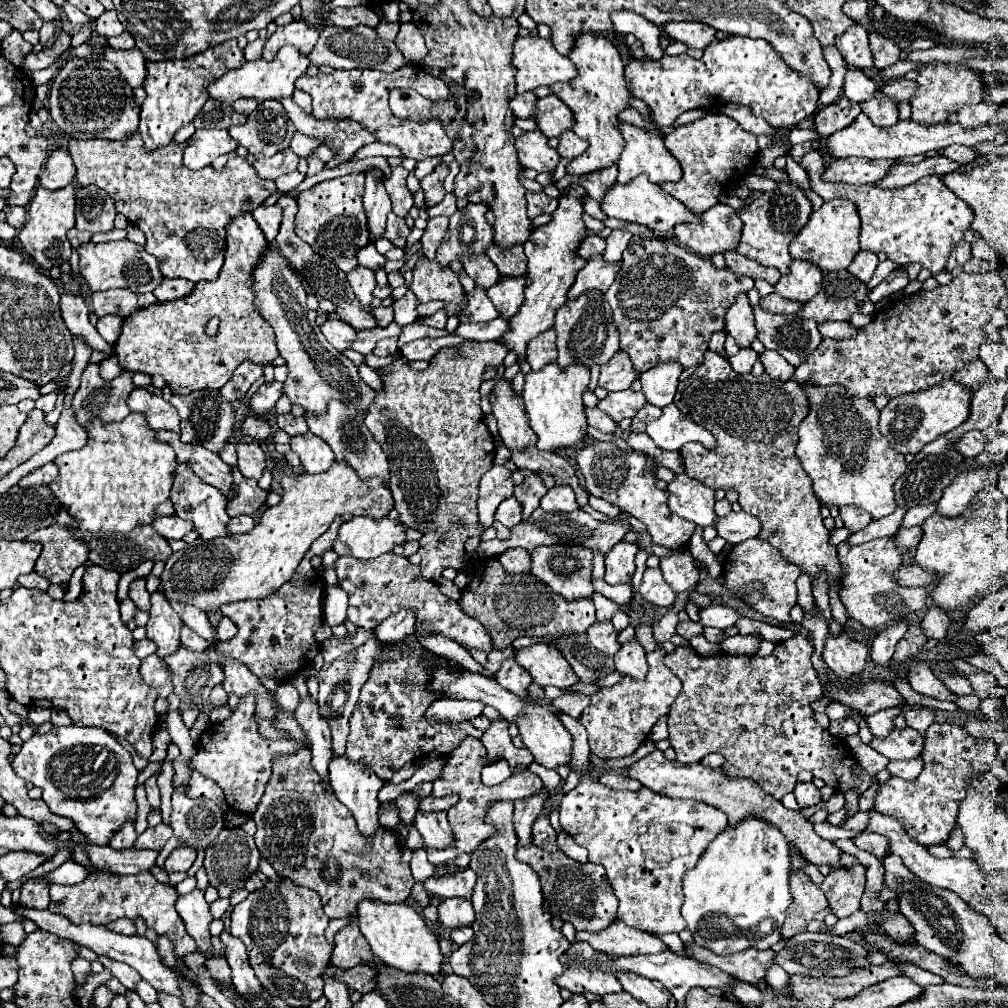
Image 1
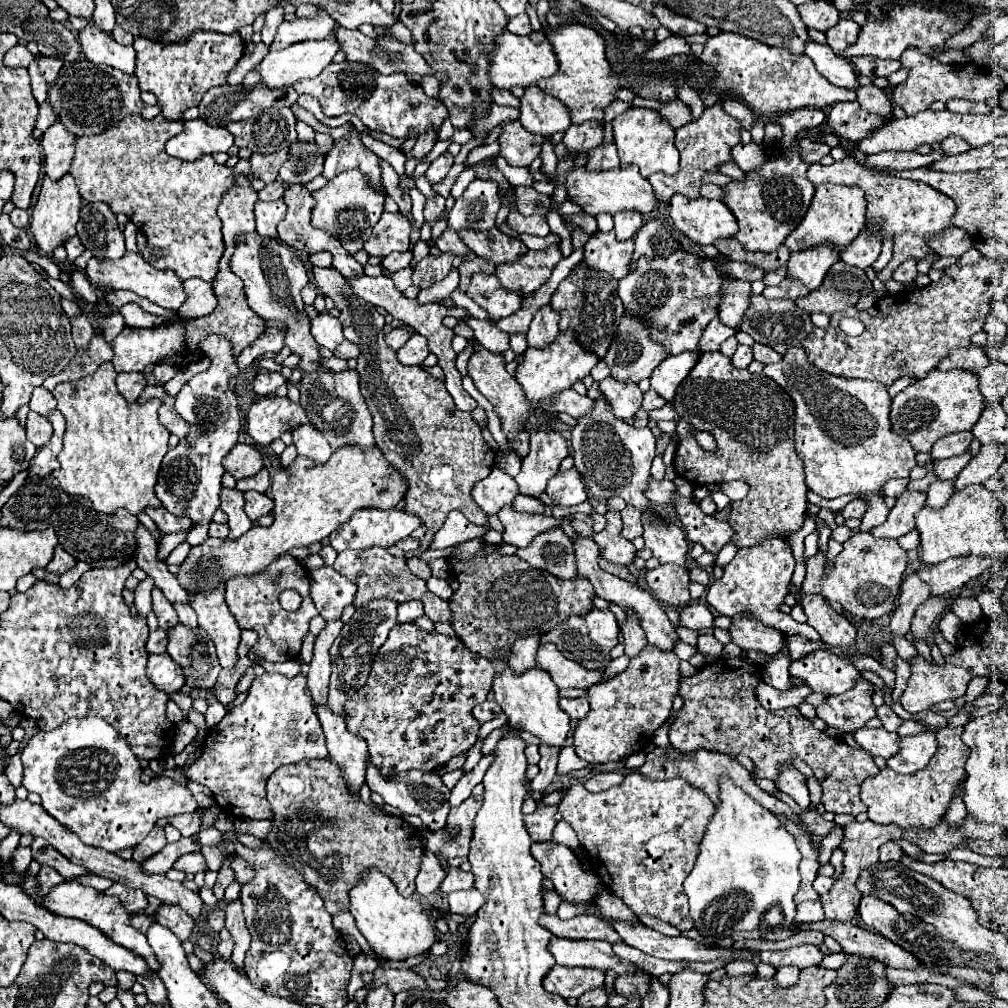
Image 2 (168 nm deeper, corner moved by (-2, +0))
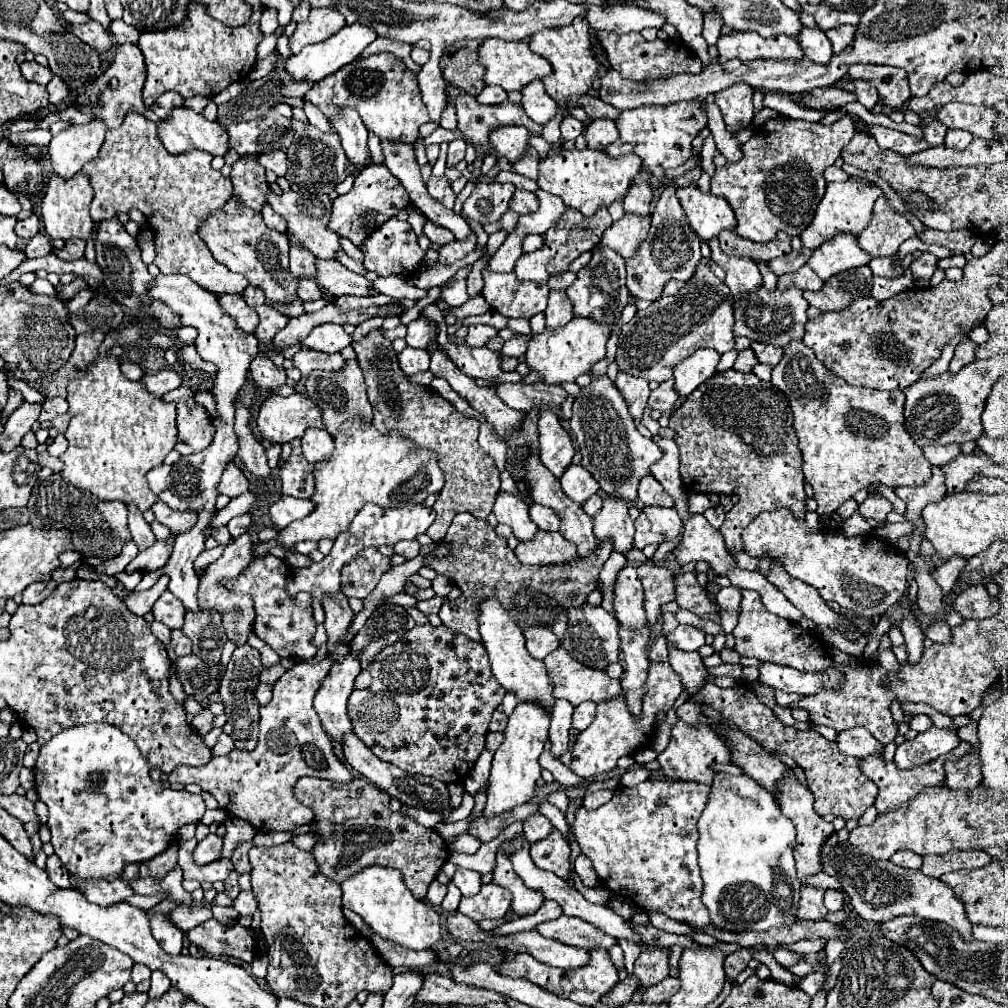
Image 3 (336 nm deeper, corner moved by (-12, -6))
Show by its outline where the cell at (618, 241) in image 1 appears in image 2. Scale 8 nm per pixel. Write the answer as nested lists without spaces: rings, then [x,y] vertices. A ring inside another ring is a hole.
[[[617,212],[613,218],[615,218],[615,232],[619,240],[633,238],[643,224],[643,216],[639,212]]]

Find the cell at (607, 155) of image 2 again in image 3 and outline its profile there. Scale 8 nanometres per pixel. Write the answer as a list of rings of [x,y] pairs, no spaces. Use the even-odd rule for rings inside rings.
[[[615,140],[613,144],[609,144],[607,146],[607,154],[609,156],[613,156],[613,158],[619,158],[619,156],[623,156],[623,154],[629,154],[633,150],[633,146],[629,146],[629,144],[625,144],[625,142],[621,142],[621,140]]]

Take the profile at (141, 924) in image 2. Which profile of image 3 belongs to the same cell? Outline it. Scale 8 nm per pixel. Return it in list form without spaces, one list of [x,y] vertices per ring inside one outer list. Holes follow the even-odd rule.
[[[193,906],[189,910],[185,908],[175,908],[173,912],[169,912],[169,920],[171,924],[175,924],[177,928],[181,928],[183,932],[191,930],[193,926],[205,922],[211,918],[211,910],[209,908],[203,908],[203,906]]]

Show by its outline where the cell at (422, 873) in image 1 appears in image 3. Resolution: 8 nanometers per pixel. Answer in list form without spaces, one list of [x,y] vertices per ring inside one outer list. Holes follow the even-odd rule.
[[[433,880],[431,886],[429,886],[429,892],[427,892],[427,900],[433,906],[439,906],[441,900],[443,900],[443,896],[445,896],[445,892],[447,892],[447,886],[445,884],[439,884],[437,880]]]

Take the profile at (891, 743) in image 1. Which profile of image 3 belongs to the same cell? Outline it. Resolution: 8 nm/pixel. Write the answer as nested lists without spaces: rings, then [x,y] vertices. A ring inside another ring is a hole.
[[[853,728],[853,730],[839,732],[837,746],[841,748],[843,754],[857,756],[857,758],[867,758],[873,754],[879,756],[885,750],[885,744],[881,746],[881,742],[877,742],[877,738],[873,738],[873,734],[869,734],[869,730],[865,728]]]

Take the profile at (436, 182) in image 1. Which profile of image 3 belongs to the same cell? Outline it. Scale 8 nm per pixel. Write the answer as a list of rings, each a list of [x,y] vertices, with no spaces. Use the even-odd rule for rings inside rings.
[[[453,140],[449,142],[449,152],[447,152],[447,168],[457,168],[457,164],[465,158],[465,140]]]

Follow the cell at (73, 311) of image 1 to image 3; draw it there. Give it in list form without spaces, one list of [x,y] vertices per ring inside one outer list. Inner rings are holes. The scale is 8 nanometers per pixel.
[[[35,280],[33,284],[31,284],[31,290],[35,290],[35,294],[47,294],[47,296],[59,296],[59,292],[57,292],[57,288],[49,282],[49,280]]]

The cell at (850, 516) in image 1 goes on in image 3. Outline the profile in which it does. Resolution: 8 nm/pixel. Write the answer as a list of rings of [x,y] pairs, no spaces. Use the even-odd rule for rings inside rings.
[[[879,494],[875,496],[867,496],[865,502],[859,504],[859,514],[865,518],[865,520],[875,520],[875,522],[883,522],[885,516],[893,510],[893,506]]]

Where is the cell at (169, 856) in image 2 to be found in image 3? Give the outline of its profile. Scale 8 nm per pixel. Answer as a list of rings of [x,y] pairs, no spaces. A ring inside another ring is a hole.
[[[209,834],[207,838],[203,838],[197,848],[193,850],[193,860],[195,864],[209,864],[209,862],[215,862],[219,860],[219,854],[221,854],[221,838],[217,834]]]

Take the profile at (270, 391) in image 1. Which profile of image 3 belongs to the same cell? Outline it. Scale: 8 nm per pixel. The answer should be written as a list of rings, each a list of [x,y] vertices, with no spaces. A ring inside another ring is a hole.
[[[257,356],[253,360],[253,366],[249,366],[249,370],[251,370],[255,384],[267,392],[285,386],[285,380],[287,380],[285,370],[277,368],[267,356]]]

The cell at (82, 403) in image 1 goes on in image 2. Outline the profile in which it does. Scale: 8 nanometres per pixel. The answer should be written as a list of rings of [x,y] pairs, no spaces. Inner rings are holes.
[[[119,374],[117,376],[117,388],[127,402],[135,402],[145,386],[147,386],[145,374]]]

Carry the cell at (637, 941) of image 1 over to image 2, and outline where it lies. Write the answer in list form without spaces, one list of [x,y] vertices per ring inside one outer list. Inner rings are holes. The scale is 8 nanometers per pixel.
[[[543,914],[539,924],[547,928],[553,936],[569,938],[569,940],[607,940],[609,944],[621,942],[611,924],[595,918],[595,916],[575,916],[571,920],[561,920],[551,914]]]

